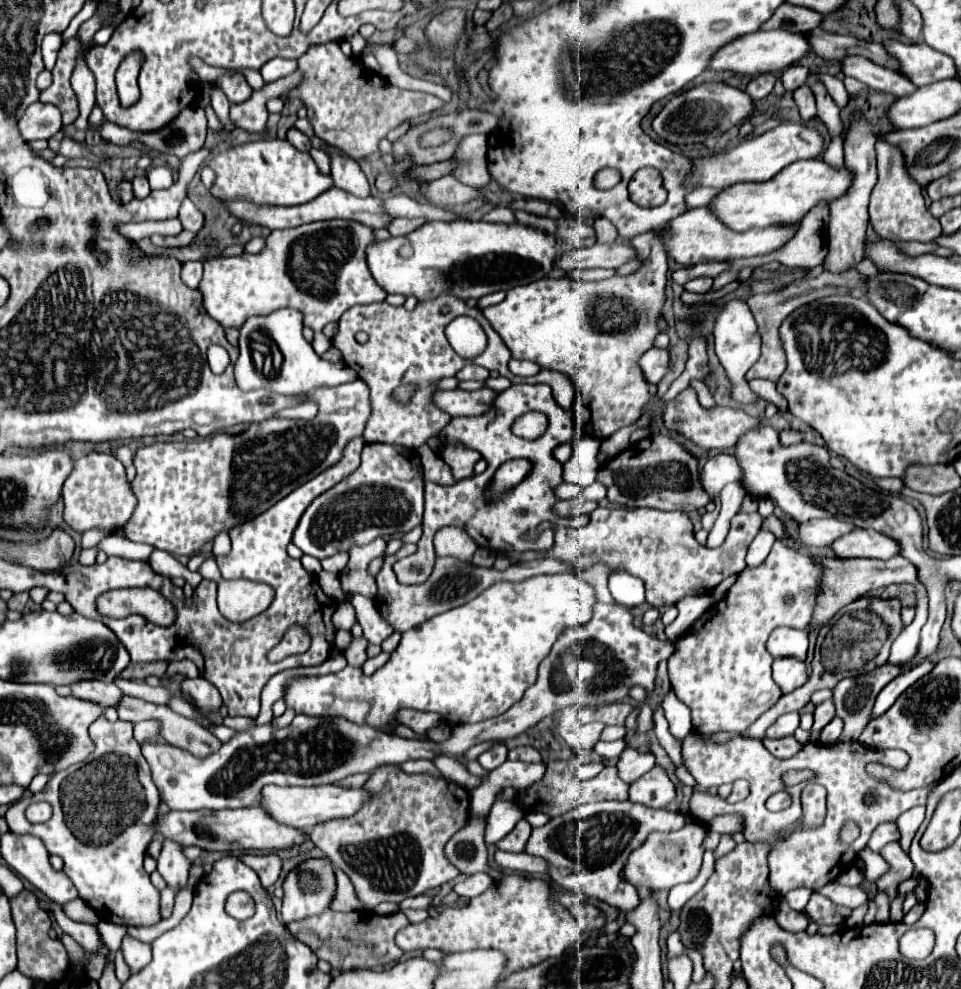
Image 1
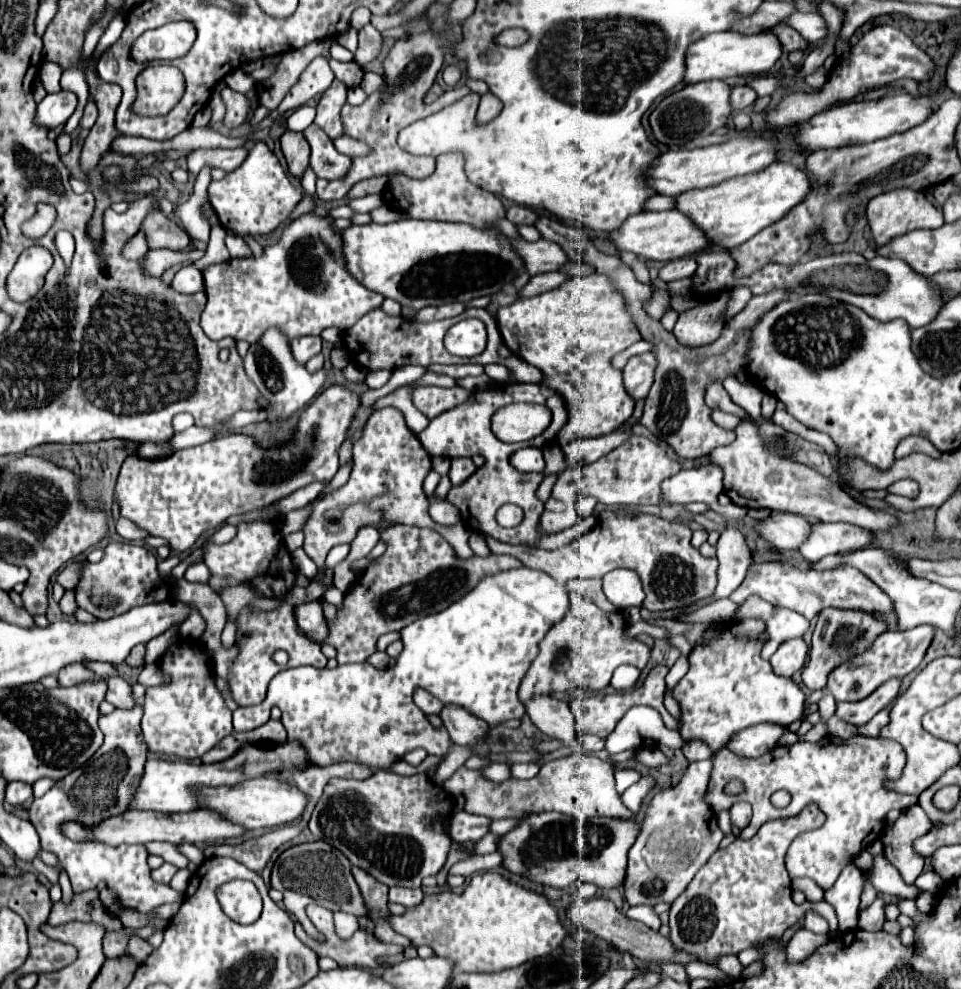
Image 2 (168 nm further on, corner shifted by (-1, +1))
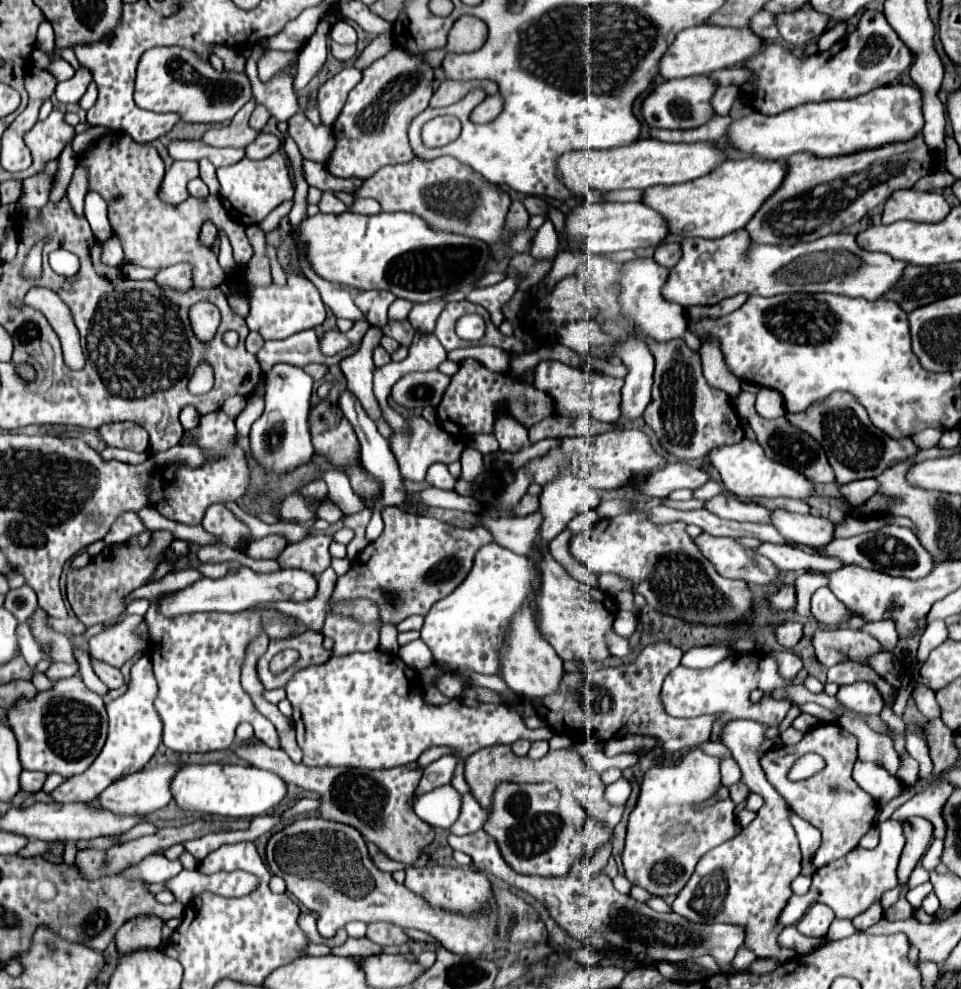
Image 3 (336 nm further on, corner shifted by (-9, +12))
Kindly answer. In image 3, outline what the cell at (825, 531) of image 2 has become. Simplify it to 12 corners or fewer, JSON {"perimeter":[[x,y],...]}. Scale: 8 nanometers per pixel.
{"perimeter":[[774,510],[772,524],[806,546],[832,542],[826,516]]}

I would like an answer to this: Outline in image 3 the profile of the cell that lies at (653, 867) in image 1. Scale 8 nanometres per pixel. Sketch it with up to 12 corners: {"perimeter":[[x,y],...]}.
{"perimeter":[[698,748],[646,772],[628,820],[626,878],[678,894],[740,832]]}

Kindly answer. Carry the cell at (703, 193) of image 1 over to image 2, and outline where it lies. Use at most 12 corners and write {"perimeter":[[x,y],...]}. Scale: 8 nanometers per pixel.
{"perimeter":[[664,195],[648,197],[646,211],[674,209],[674,199]]}

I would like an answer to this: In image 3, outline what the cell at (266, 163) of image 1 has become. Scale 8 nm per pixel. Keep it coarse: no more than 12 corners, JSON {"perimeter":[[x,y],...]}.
{"perimeter":[[286,156],[216,170],[220,200],[242,226],[294,198]]}

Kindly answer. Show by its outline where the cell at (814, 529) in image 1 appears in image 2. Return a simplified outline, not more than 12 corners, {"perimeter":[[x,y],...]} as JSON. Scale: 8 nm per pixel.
{"perimeter":[[770,513],[754,531],[780,549],[798,549],[810,523]]}

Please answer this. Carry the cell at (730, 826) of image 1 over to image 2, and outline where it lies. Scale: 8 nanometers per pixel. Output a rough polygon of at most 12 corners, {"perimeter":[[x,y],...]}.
{"perimeter":[[736,803],[730,809],[732,825],[738,829],[750,823],[748,803]]}

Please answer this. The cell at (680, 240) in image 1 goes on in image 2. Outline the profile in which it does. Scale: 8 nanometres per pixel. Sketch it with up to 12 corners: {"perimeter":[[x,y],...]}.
{"perimeter":[[676,209],[636,213],[608,233],[618,251],[672,261],[708,247]]}

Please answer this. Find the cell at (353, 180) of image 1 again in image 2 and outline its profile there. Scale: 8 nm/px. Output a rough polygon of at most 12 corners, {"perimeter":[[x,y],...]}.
{"perimeter":[[320,127],[304,137],[312,151],[310,167],[318,179],[340,179],[350,157],[338,153]]}

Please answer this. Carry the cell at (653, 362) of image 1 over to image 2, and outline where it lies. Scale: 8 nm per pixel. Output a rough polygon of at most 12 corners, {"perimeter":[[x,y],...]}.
{"perimeter":[[652,353],[628,359],[622,371],[624,389],[634,401],[648,395],[654,381]]}

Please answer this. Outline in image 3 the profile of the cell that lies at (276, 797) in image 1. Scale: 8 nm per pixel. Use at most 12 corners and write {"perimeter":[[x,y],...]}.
{"perimeter":[[188,764],[180,808],[228,818],[268,814],[286,782],[254,766]]}

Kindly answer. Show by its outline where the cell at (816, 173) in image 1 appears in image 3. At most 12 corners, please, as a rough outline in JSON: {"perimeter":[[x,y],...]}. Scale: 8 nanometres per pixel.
{"perimeter":[[728,160],[642,202],[682,238],[744,228],[786,160]]}

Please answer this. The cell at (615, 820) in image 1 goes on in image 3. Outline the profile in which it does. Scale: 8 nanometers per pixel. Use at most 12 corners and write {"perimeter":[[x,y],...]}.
{"perimeter":[[500,784],[484,830],[508,866],[564,876],[614,830],[544,784]]}

